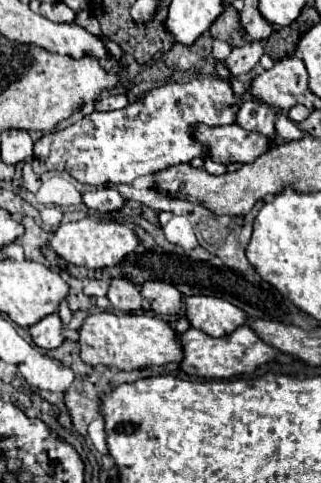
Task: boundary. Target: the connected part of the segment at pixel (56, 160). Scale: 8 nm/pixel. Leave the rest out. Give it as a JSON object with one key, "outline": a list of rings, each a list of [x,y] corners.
{"outline":[[[201,78],[191,80],[187,84],[179,82],[167,82],[159,88],[151,88],[145,94],[141,94],[135,102],[125,106],[123,110],[113,112],[91,112],[81,122],[75,122],[73,126],[45,134],[35,142],[35,154],[33,154],[33,170],[43,174],[47,170],[65,170],[81,184],[89,186],[103,186],[103,184],[131,184],[137,176],[143,174],[155,174],[169,166],[191,162],[197,156],[205,156],[207,146],[199,144],[193,136],[193,128],[197,124],[207,126],[223,126],[233,124],[239,112],[239,102],[231,90],[231,84],[221,78]]]}

